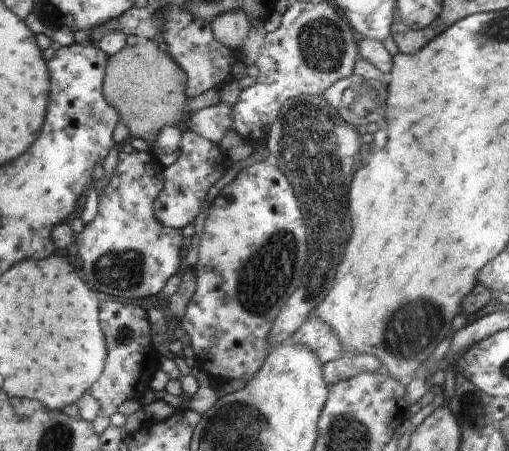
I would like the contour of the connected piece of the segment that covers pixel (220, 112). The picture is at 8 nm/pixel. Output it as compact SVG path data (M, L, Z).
M225 102L191 112L186 120L189 130L217 146L230 130L234 131L232 128L232 106Z

